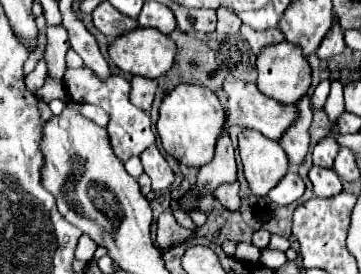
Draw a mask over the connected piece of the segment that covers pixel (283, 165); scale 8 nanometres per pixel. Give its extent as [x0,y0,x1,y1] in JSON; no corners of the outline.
[239,129,287,195]

